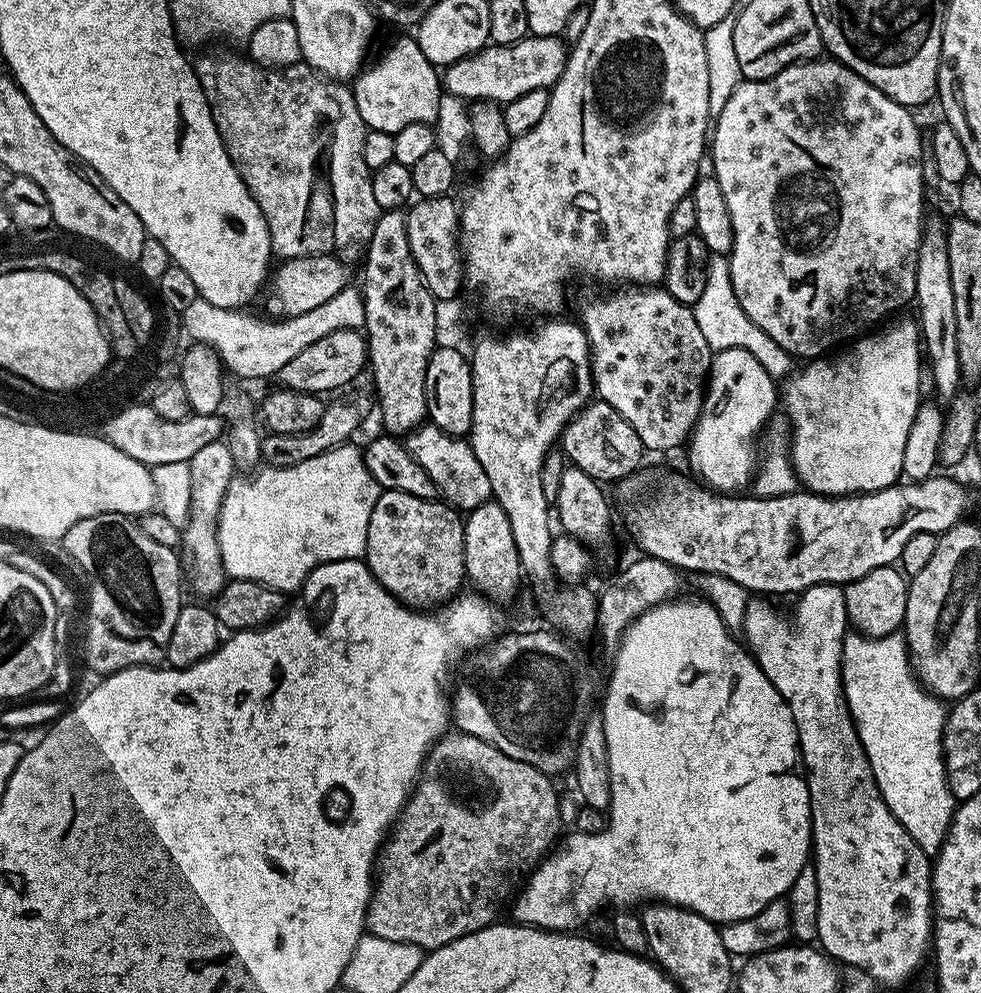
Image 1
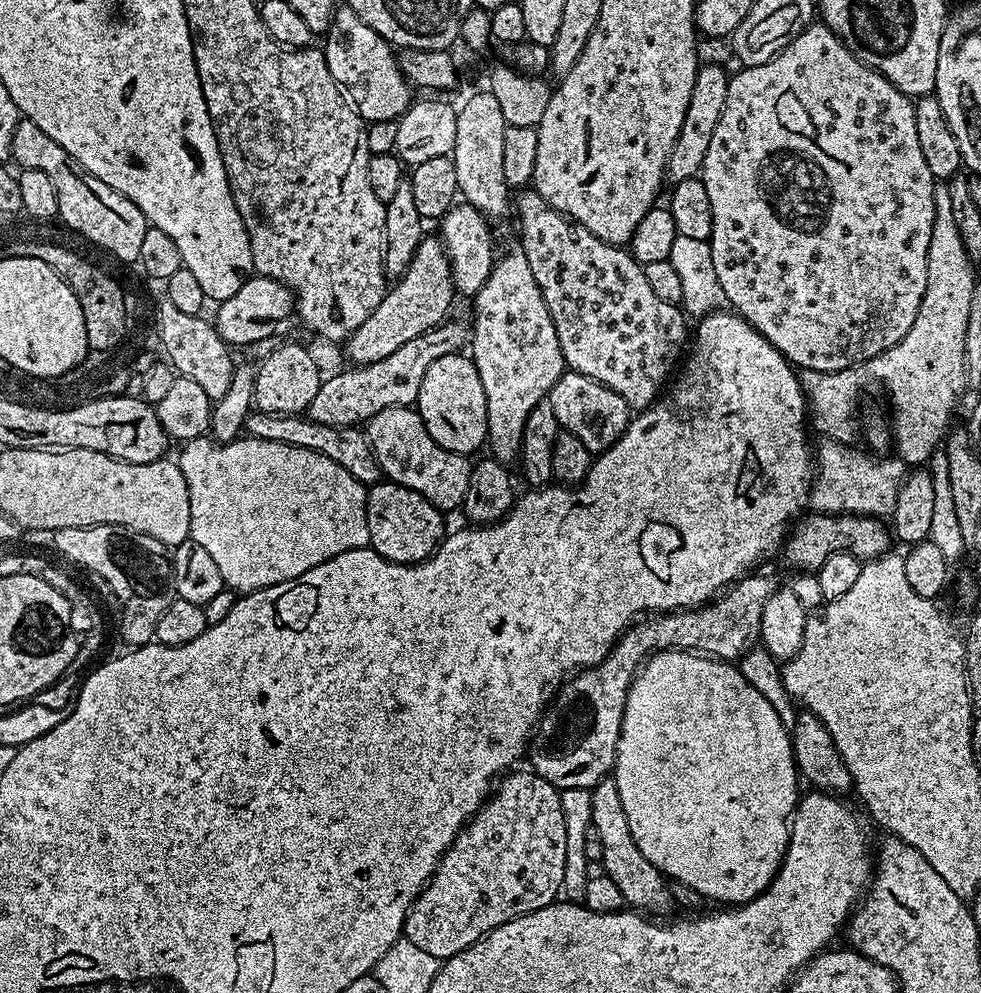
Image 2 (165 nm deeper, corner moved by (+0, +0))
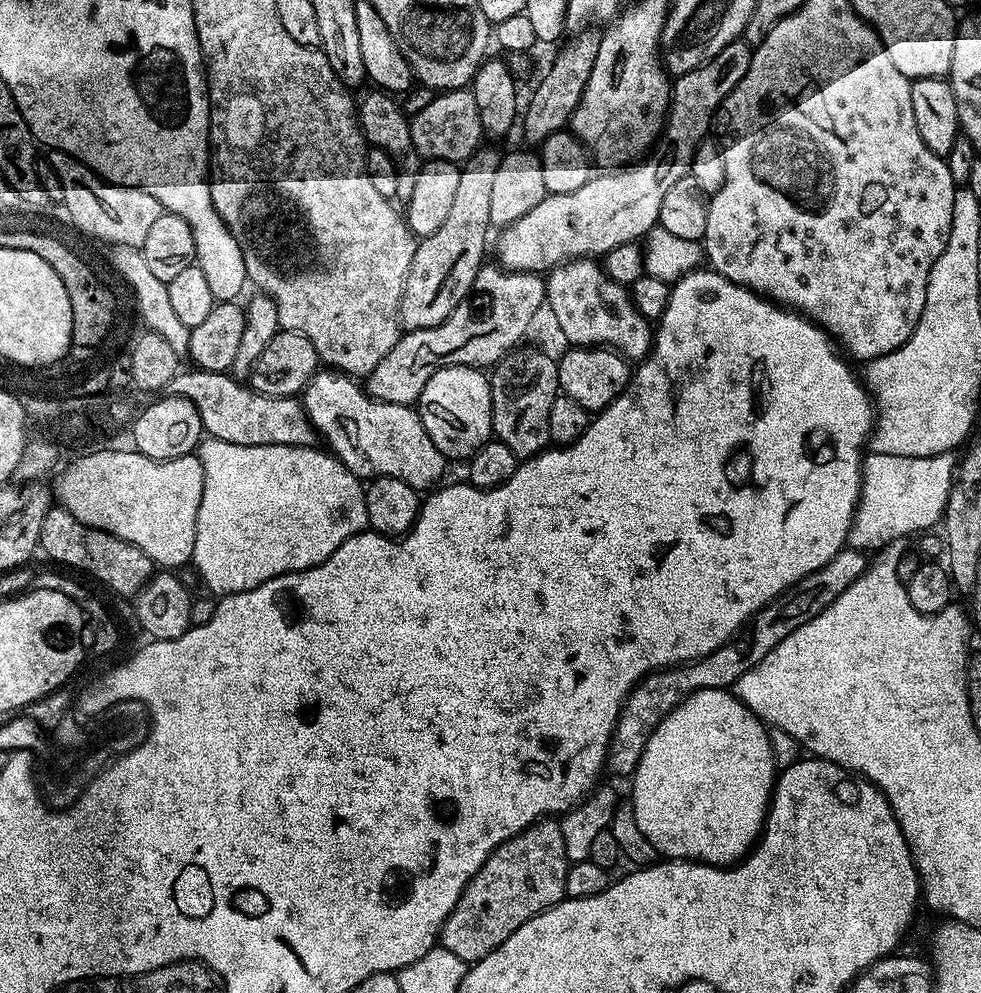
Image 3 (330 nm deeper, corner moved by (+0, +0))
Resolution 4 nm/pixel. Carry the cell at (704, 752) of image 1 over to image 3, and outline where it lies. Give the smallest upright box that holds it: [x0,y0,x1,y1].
[630,687,778,866]

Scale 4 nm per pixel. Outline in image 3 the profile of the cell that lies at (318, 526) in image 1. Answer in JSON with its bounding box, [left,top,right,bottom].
[190,438,369,597]

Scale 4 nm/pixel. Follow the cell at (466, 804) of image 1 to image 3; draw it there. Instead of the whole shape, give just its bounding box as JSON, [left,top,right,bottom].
[439,818,569,962]

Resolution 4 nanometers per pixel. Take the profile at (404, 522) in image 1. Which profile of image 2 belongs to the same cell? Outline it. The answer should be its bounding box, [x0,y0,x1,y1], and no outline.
[366,482,446,564]

